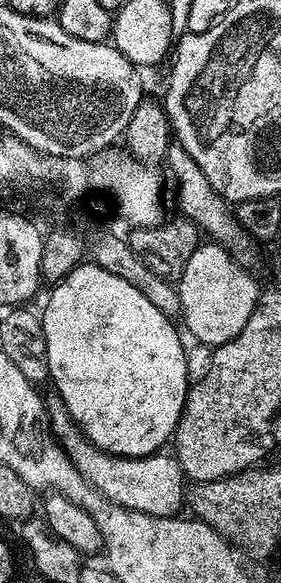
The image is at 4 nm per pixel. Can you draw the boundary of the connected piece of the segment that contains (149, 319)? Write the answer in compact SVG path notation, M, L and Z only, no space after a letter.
M81 263L70 271L59 283L51 286L52 294L48 297L48 302L42 310L42 320L45 331L46 355L50 359L49 373L50 384L56 389L55 392L62 399L66 411L74 419L74 423L84 432L88 441L94 443L102 451L112 453L115 457L151 457L153 453L161 452L165 448L164 444L173 440L176 427L180 423L180 416L184 414L184 404L188 398L190 380L188 381L188 357L184 354L184 345L180 342L181 330L175 329L173 318L167 317L138 287L130 287L126 279L118 279L118 275L110 275L110 271L98 268L91 263Z

